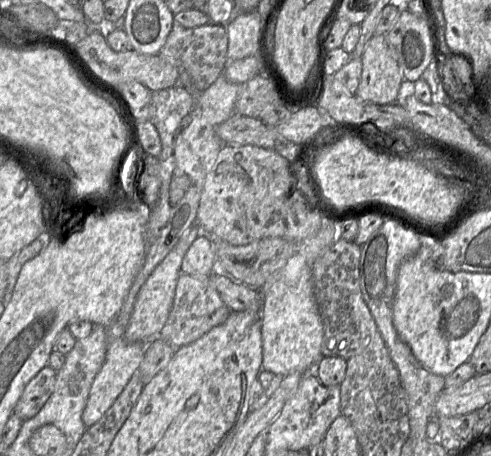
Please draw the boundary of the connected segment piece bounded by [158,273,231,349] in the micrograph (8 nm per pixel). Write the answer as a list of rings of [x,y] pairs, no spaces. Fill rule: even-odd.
[[[181,273],[177,281],[169,317],[158,337],[178,349],[193,343],[212,328],[224,323],[230,313],[231,310],[221,299],[210,276],[193,276]]]

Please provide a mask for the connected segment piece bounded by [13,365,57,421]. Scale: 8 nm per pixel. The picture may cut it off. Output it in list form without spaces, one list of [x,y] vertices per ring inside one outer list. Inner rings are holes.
[[[50,366],[42,368],[26,385],[13,413],[22,421],[34,417],[54,391],[57,371]]]

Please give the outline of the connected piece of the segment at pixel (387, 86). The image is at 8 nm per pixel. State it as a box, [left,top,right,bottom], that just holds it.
[355,35,403,105]

